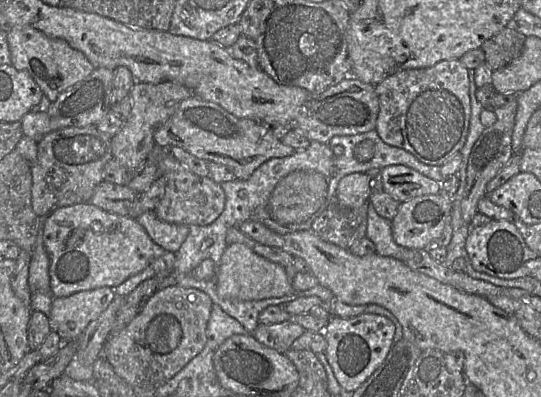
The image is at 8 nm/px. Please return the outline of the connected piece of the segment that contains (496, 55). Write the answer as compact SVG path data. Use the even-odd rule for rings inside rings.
M503 28L481 45L484 63L493 71L505 67L521 54L525 39L525 35L514 29Z

